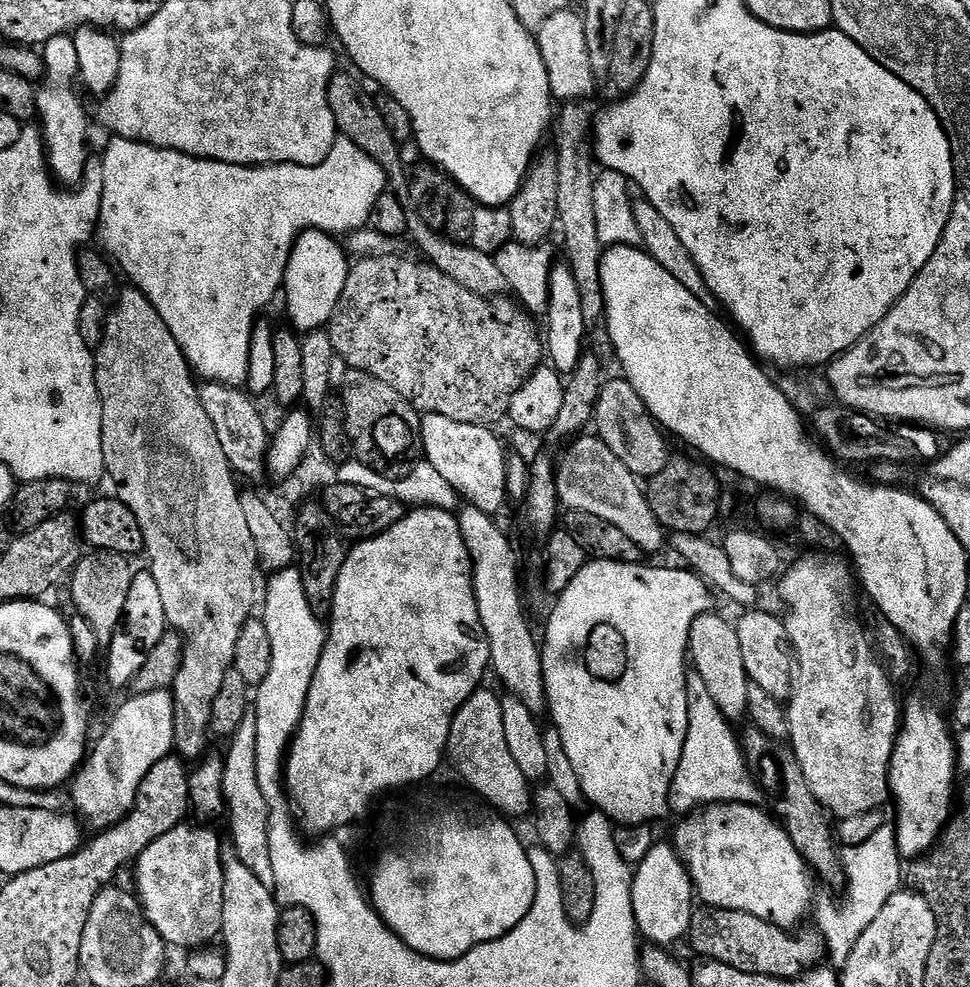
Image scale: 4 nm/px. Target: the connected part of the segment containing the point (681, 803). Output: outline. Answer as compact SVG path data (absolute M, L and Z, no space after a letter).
M694 670L688 672L686 702L686 746L682 746L682 758L670 786L669 809L673 813L692 814L710 804L759 805L762 793L744 760L741 737L732 729L735 727L724 717L722 710L718 710L714 697L708 693L702 678L698 678Z

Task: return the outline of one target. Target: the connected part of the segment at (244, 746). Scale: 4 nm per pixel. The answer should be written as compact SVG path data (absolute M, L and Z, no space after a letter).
M249 710L242 718L242 726L230 737L230 743L224 757L224 803L226 819L232 827L234 855L242 861L258 878L258 882L269 886L274 882L274 869L270 867L270 838L268 837L268 807L266 798L262 798L262 789L258 787L258 766L256 762L257 730L256 713Z

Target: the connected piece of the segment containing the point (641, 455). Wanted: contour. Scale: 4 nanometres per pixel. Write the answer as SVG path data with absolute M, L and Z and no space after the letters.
M623 378L609 379L600 389L600 400L596 404L596 419L594 421L595 435L614 450L614 458L626 466L637 478L651 478L666 470L670 459L665 433L656 419L646 410L646 402L638 398L638 390L630 386Z

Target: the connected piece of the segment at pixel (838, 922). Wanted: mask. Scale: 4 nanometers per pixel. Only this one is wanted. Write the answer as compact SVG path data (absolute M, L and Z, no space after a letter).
M892 822L881 823L874 838L866 838L862 846L844 848L840 852L840 860L844 864L848 901L845 904L835 904L832 900L817 899L814 904L815 927L824 937L827 959L836 970L843 969L850 954L854 954L854 946L858 946L858 938L862 938L866 926L870 926L870 922L882 914L882 906L886 906L886 902L890 902L890 898L901 891L906 876L906 868L898 850L896 826Z

